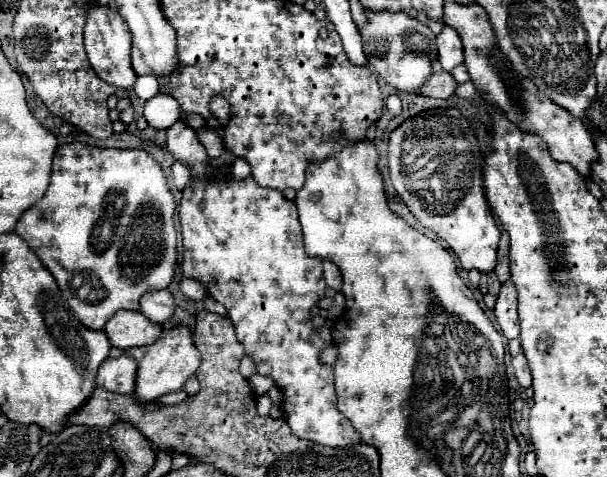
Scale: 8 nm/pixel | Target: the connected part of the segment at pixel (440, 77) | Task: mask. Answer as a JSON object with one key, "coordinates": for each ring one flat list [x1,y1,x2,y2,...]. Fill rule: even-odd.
{"coordinates":[[439,63,433,67,433,73,429,77,429,81,425,81,425,85,417,91,419,95,425,97,439,97,439,99,449,99,455,95,457,89,457,81,453,79,451,73,447,73,445,69,439,67]]}

